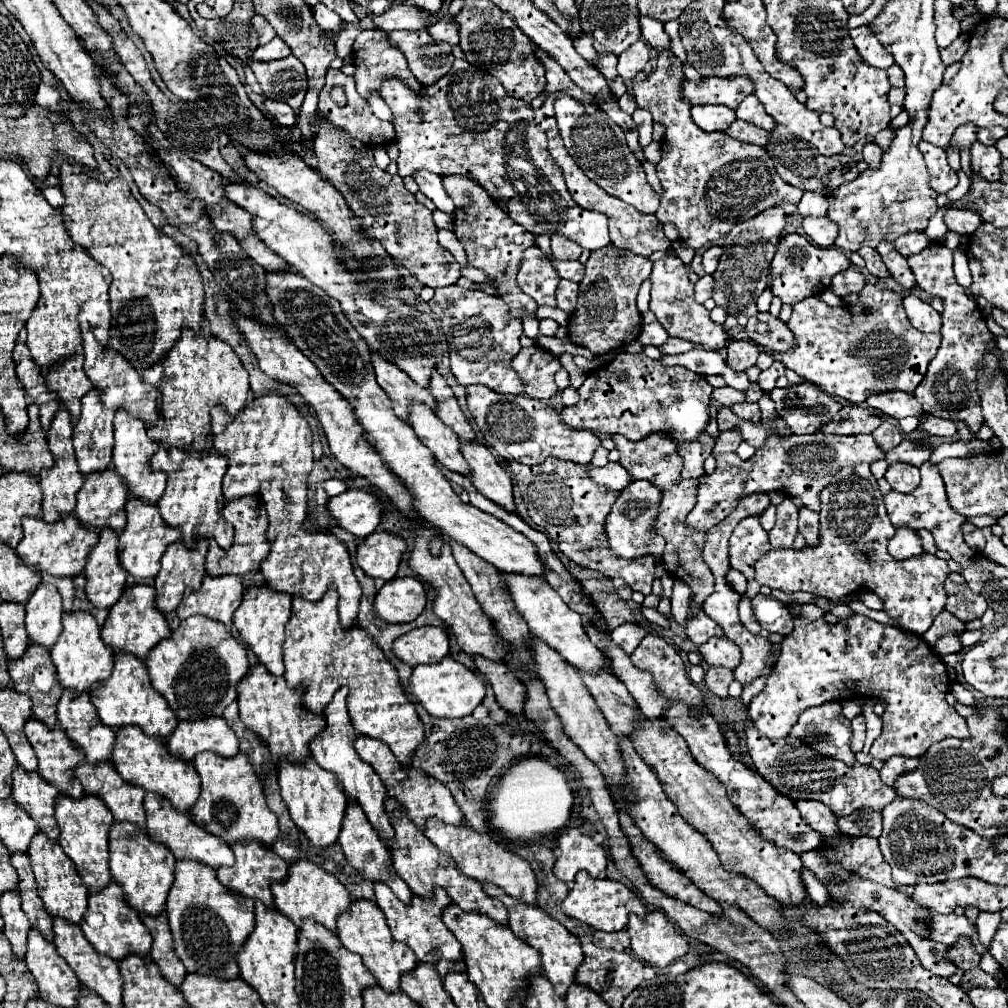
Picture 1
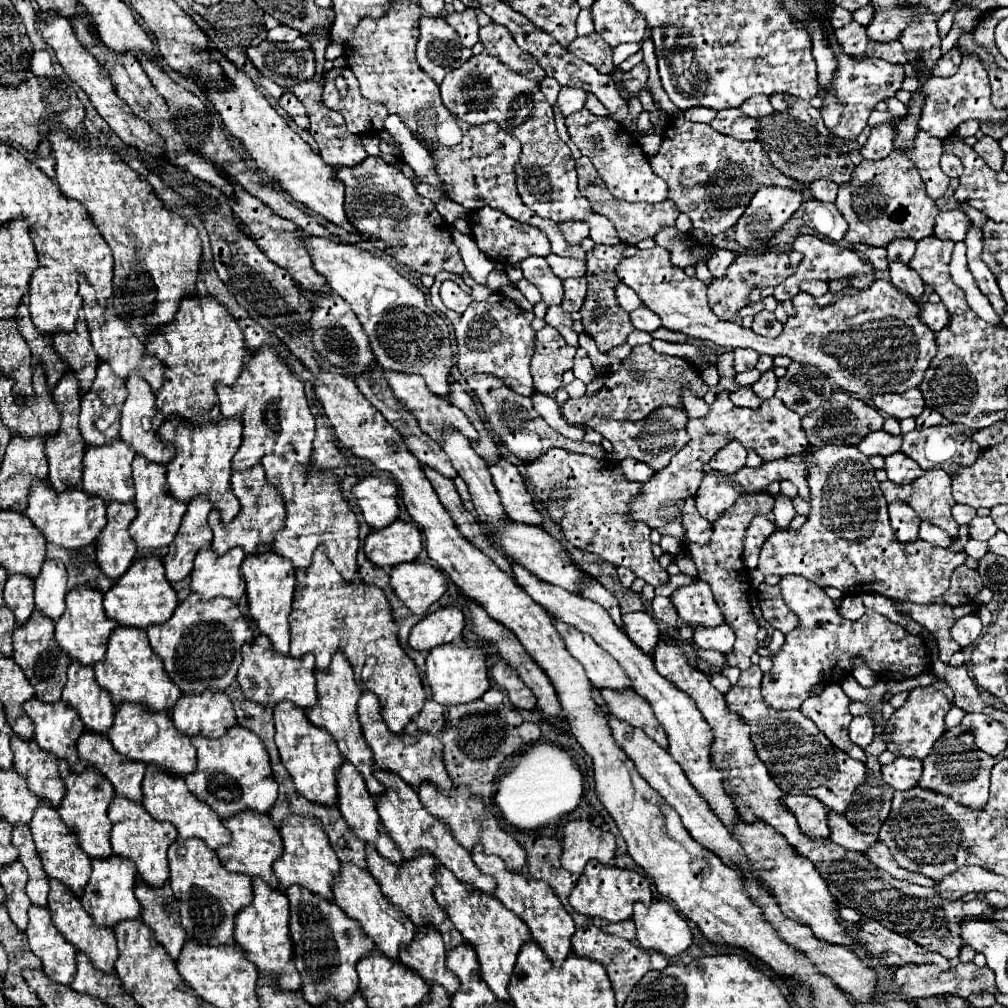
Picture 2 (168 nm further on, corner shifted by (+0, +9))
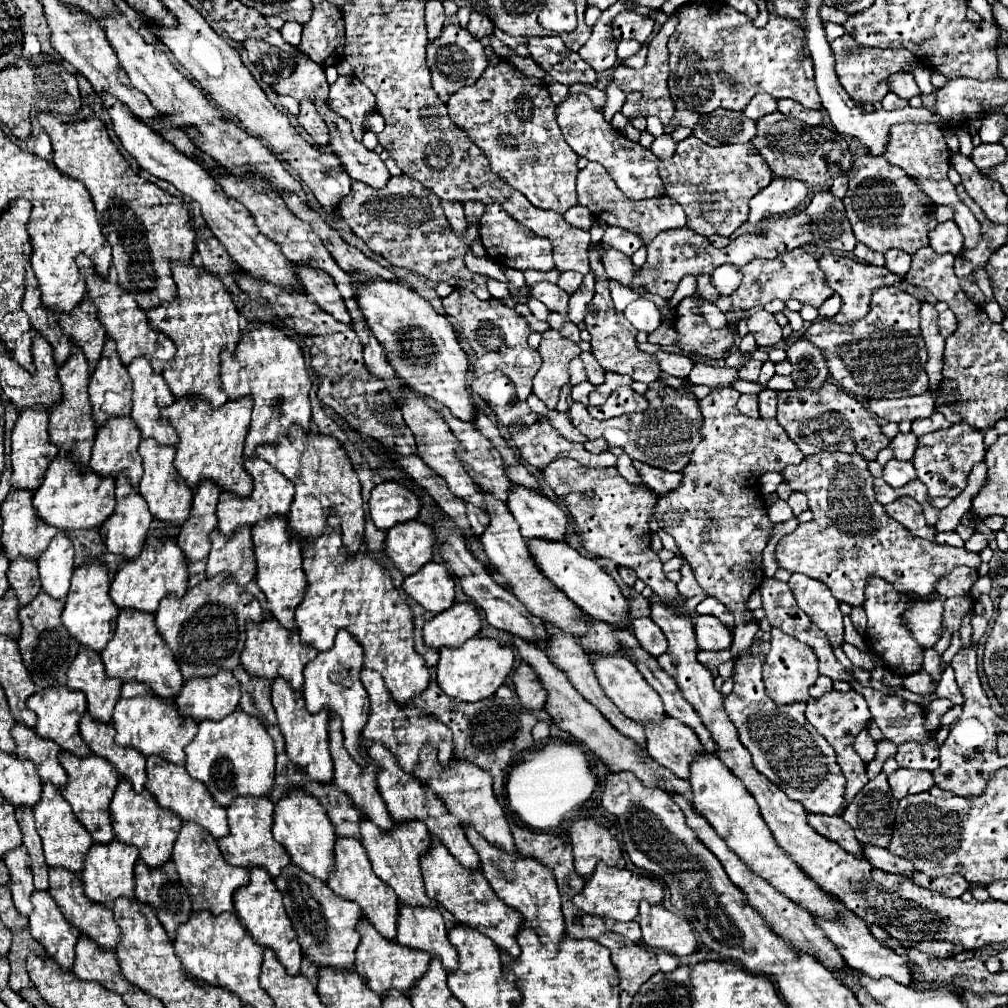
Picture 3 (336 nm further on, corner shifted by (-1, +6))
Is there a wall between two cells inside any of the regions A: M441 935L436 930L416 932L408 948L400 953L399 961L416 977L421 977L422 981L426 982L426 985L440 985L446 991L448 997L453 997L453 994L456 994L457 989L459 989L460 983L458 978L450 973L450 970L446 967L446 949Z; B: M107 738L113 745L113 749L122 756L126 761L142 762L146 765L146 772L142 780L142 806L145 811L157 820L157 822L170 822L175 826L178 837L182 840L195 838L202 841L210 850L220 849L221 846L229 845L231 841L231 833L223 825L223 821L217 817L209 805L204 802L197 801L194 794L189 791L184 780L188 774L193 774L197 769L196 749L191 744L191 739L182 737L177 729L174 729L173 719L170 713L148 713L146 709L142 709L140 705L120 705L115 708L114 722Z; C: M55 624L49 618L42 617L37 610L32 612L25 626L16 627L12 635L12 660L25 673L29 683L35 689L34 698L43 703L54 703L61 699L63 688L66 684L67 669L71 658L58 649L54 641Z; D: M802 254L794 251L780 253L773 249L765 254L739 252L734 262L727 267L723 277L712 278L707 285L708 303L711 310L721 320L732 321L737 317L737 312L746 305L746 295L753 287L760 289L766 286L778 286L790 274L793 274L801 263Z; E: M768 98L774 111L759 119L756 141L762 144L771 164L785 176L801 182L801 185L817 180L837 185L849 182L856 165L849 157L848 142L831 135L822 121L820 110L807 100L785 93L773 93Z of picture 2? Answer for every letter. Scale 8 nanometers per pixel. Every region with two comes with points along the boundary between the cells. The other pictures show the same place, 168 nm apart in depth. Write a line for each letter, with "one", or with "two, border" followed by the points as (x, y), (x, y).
A: one
B: two, border (146, 765), (155, 765), (171, 775), (183, 778)
C: one
D: one
E: two, border (774, 111), (784, 111), (812, 125), (819, 133), (826, 136), (832, 135)

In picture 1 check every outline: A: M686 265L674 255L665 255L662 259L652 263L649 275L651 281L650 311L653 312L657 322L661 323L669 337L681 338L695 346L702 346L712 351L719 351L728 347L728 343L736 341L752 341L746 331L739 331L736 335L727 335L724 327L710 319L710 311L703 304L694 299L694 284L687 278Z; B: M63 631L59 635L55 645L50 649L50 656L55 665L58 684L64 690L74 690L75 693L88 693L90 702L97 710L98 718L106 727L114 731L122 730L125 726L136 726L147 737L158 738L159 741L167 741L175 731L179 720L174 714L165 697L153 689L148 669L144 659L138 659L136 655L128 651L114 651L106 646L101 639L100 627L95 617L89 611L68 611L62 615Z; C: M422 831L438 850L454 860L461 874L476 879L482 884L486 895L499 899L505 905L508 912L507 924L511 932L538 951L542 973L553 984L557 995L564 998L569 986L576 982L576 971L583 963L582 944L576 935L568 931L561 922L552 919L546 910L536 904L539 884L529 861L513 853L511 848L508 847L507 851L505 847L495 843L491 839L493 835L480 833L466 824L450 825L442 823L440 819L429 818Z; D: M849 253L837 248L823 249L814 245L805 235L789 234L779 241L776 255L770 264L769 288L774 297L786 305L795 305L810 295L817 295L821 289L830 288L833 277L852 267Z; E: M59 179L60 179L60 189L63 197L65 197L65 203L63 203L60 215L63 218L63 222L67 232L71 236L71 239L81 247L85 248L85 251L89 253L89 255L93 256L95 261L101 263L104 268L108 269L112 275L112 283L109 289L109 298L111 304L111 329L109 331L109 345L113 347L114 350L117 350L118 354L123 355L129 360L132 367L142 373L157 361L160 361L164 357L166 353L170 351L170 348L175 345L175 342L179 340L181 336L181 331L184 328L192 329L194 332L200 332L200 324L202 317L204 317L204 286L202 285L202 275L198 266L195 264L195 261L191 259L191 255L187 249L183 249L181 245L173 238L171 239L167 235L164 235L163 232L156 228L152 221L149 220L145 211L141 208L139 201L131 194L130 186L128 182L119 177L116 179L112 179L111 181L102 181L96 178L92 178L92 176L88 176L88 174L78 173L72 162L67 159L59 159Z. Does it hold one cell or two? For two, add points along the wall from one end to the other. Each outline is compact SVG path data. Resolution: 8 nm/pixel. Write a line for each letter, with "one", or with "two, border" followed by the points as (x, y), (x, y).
A: one
B: two, border (114, 651), (113, 666), (108, 677), (96, 682), (87, 692)
C: two, border (482, 884), (493, 882), (512, 898), (516, 898), (521, 902), (535, 904)
D: one
E: one

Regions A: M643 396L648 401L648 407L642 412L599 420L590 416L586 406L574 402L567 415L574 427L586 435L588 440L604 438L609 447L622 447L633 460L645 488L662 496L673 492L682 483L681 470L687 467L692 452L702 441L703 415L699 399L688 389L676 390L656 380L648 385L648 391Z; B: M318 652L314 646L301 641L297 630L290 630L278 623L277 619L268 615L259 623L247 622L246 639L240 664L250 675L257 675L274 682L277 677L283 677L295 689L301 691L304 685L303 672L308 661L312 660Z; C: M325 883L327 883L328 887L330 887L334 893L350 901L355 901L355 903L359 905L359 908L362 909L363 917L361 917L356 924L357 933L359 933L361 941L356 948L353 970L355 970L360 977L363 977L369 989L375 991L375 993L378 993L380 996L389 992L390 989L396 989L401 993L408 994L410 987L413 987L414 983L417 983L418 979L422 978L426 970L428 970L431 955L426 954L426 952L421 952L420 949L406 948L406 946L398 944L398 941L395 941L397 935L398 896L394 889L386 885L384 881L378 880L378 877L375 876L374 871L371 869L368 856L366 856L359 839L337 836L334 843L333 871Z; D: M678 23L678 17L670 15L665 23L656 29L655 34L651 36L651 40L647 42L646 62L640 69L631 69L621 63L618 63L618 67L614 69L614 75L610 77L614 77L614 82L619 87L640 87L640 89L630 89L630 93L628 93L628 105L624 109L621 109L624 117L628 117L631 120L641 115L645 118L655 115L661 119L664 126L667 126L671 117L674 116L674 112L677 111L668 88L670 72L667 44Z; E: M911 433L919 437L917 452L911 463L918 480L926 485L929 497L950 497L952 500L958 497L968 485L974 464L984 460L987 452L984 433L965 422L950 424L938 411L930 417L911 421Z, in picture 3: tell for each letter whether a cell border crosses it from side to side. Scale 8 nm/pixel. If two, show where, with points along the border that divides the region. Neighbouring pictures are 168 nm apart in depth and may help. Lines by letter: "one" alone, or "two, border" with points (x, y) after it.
A: two, border (633, 460), (640, 460), (662, 469), (680, 471)
B: one
C: two, border (363, 915), (384, 936), (394, 940)
D: one
E: two, border (951, 425), (928, 432), (919, 437)

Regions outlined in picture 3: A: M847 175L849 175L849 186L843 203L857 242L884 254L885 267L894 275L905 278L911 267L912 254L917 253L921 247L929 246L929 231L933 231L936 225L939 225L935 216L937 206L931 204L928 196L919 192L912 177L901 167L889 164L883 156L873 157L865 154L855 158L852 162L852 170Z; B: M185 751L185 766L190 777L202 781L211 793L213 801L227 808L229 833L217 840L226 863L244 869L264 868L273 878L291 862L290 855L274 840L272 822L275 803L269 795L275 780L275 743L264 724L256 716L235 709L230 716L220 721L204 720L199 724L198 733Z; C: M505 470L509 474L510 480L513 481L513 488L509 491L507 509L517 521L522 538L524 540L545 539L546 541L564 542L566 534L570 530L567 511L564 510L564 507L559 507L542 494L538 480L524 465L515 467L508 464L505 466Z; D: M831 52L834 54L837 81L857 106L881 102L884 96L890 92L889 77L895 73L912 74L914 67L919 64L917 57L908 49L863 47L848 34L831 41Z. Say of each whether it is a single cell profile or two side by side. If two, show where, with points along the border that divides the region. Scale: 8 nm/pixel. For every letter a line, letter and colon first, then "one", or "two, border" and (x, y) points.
A: two, border (884, 254), (890, 248), (899, 248), (911, 255)
B: two, border (268, 796), (237, 796), (227, 807)
C: two, border (513, 484), (523, 485), (531, 490), (540, 492)
D: one

